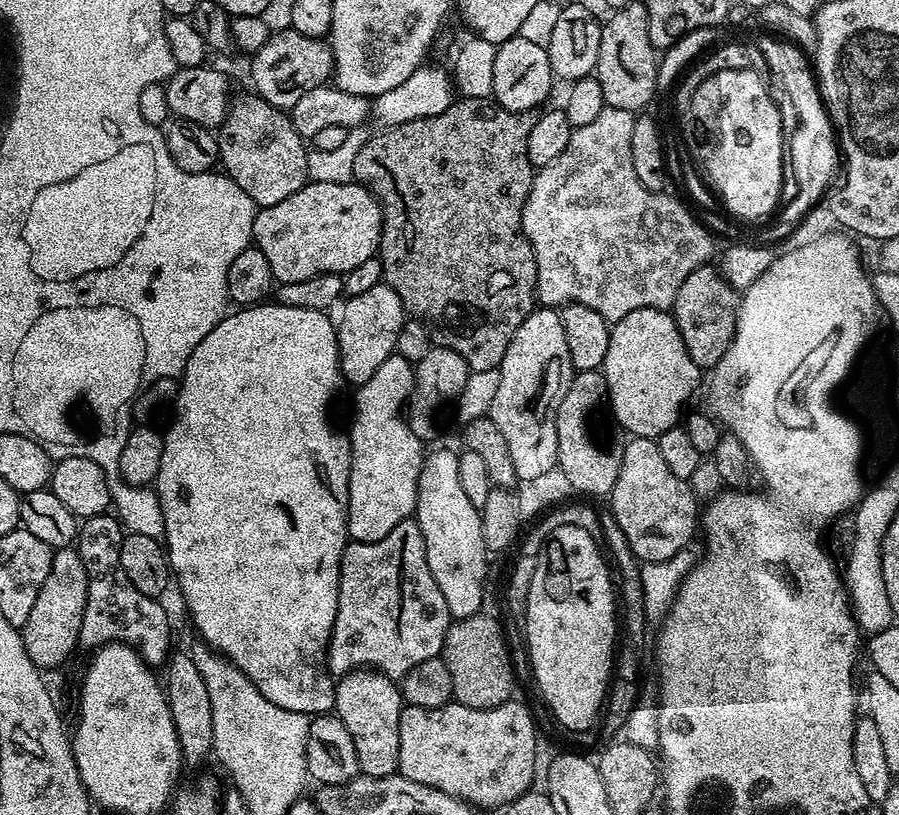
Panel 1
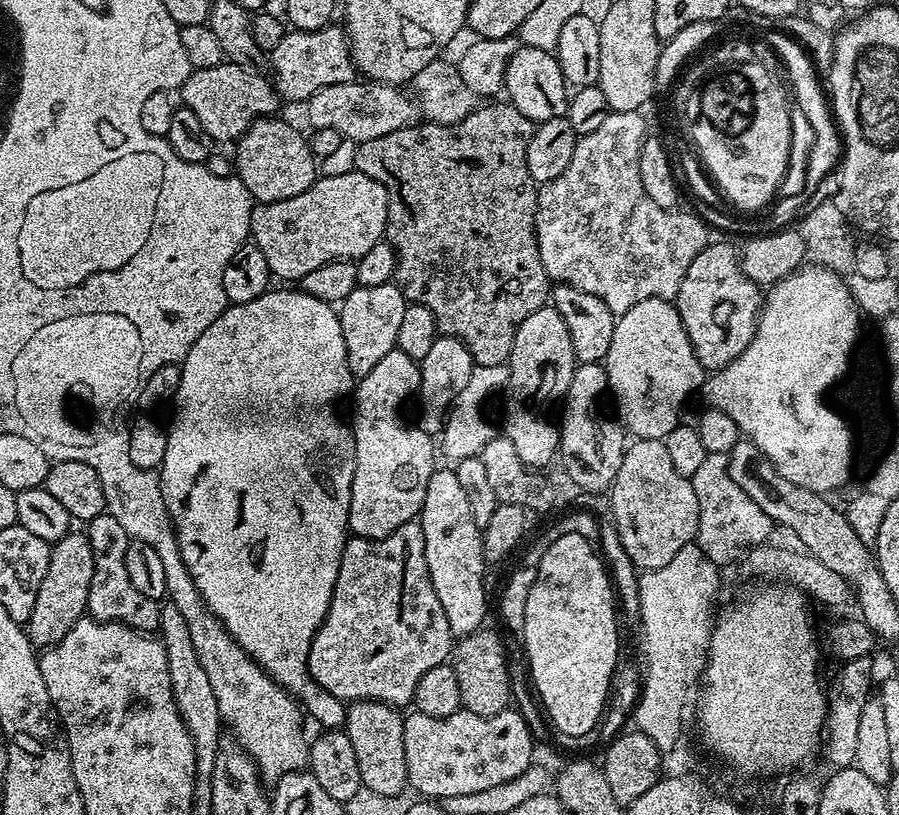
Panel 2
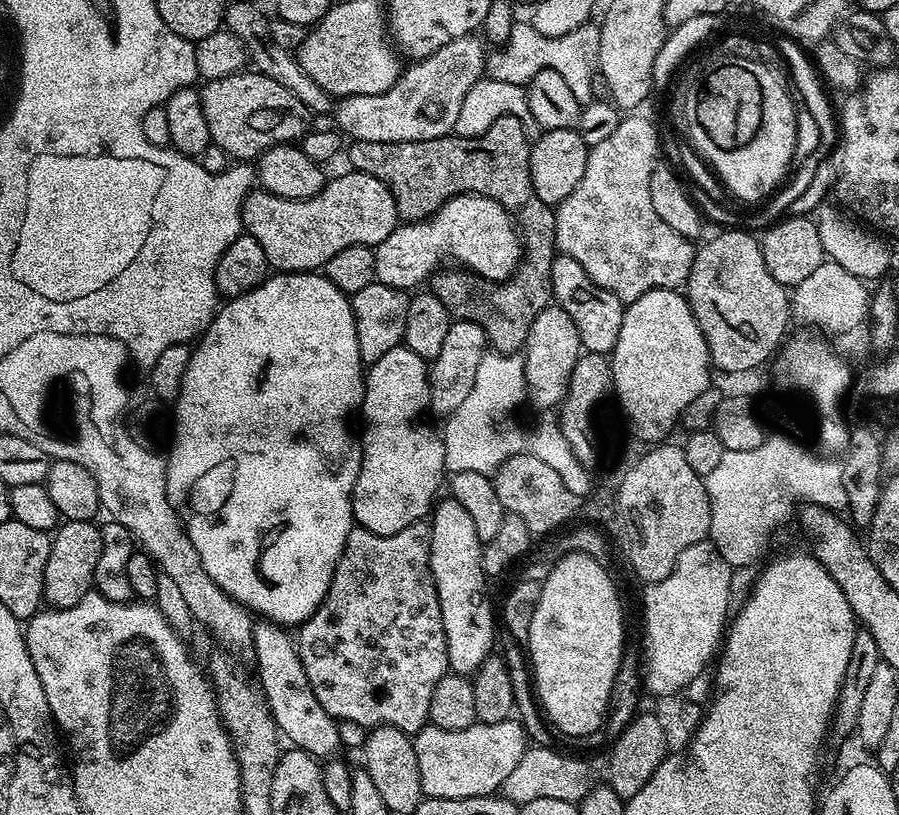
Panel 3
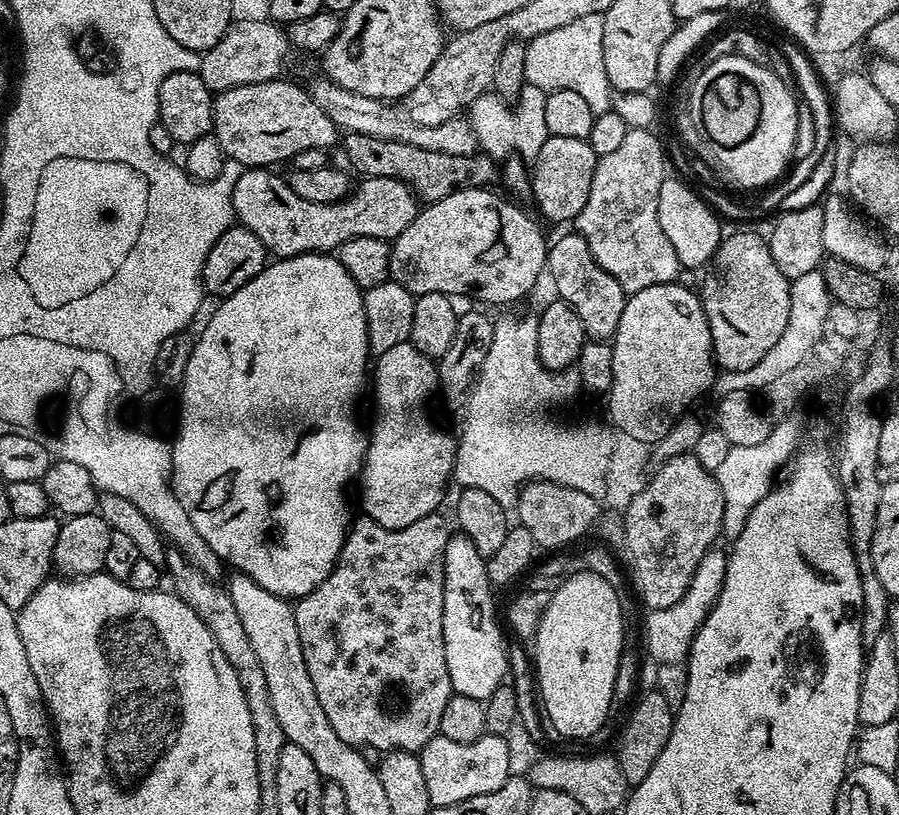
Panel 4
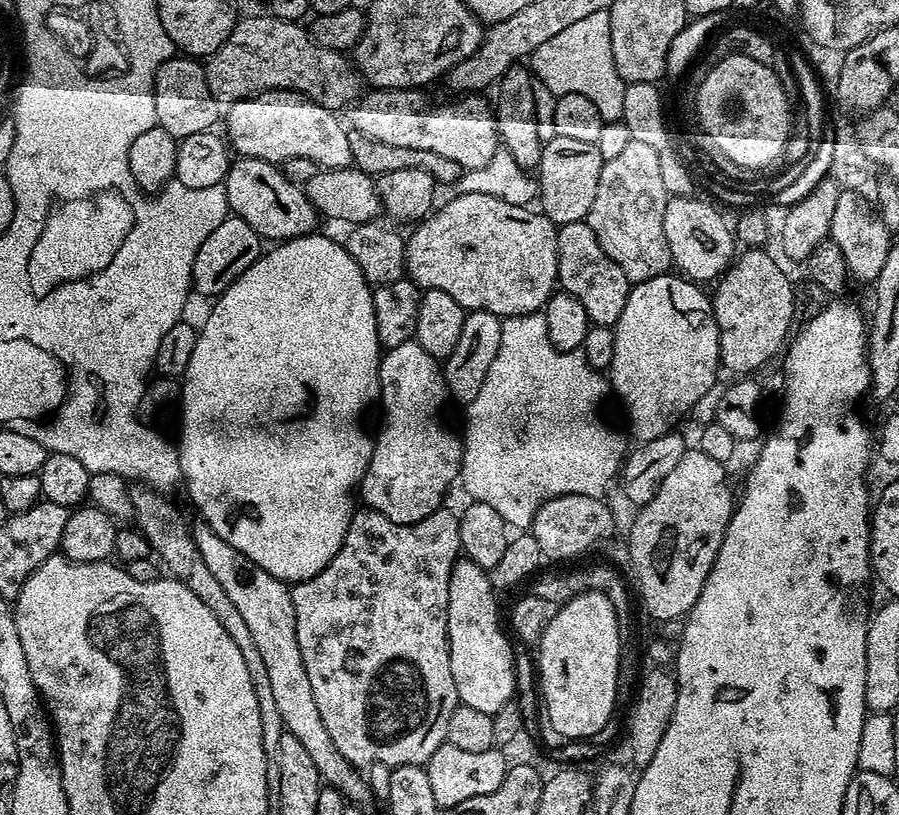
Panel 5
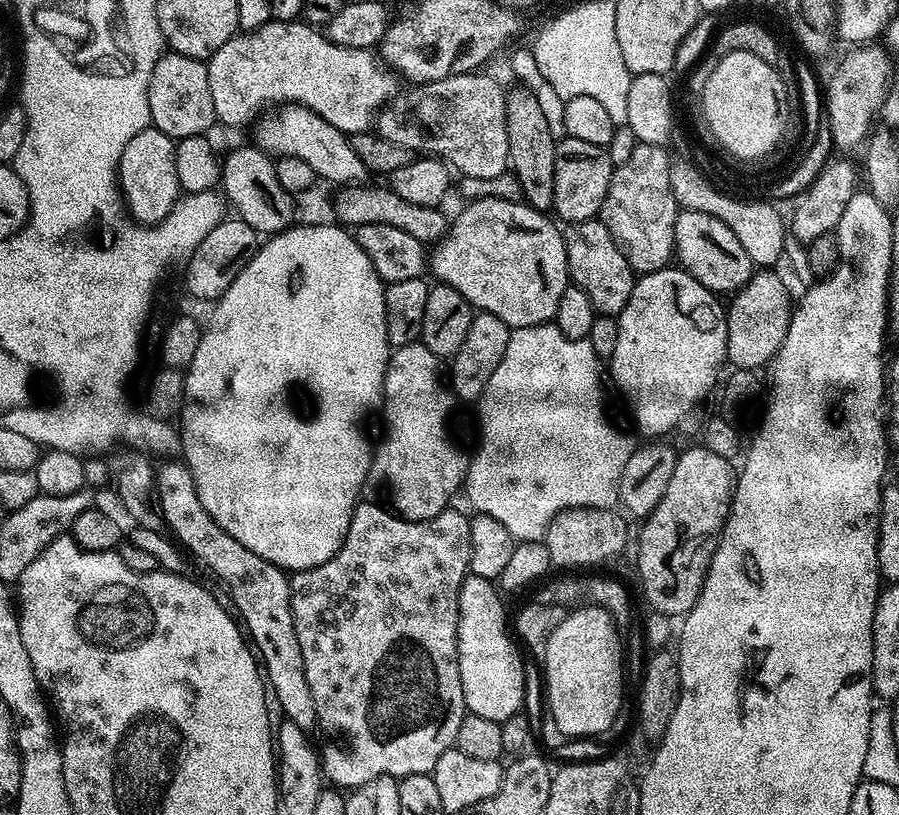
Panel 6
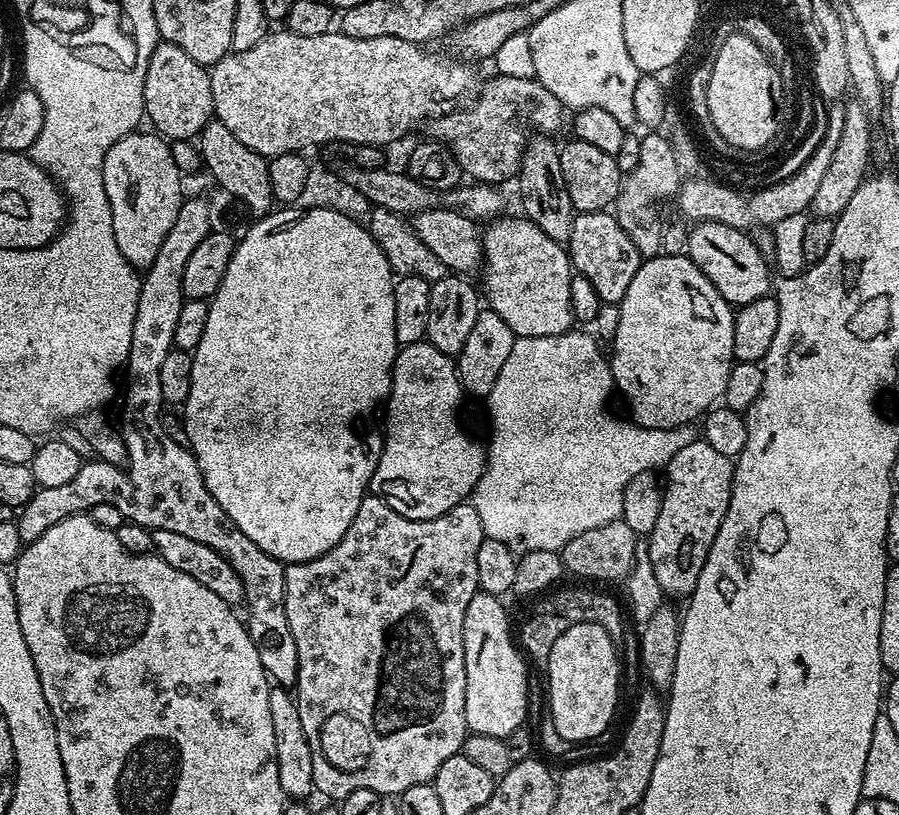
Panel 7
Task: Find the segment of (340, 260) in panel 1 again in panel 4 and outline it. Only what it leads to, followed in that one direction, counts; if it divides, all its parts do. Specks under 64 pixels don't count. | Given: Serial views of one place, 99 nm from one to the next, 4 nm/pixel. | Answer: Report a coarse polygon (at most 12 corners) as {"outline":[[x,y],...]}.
{"outline":[[264,166],[241,171],[235,219],[276,258],[393,241],[418,211],[394,178],[333,204],[298,198]]}

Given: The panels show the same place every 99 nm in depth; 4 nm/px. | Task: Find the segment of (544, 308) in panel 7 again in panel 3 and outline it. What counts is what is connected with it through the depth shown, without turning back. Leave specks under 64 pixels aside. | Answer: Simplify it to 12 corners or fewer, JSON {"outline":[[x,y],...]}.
{"outline":[[465,194],[374,248],[375,283],[416,290],[449,256],[503,282],[522,240],[497,200]]}

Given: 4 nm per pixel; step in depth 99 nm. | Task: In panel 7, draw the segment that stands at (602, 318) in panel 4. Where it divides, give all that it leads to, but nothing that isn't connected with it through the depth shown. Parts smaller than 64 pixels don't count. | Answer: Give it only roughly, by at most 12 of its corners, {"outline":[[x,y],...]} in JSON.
{"outline":[[608,210],[576,212],[566,251],[619,304],[642,263]]}

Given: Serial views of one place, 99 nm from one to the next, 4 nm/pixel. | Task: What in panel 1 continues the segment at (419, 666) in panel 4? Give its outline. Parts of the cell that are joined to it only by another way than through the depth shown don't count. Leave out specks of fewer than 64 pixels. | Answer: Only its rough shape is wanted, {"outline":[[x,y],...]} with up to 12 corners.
{"outline":[[406,519],[344,547],[336,678],[402,678],[453,619]]}

